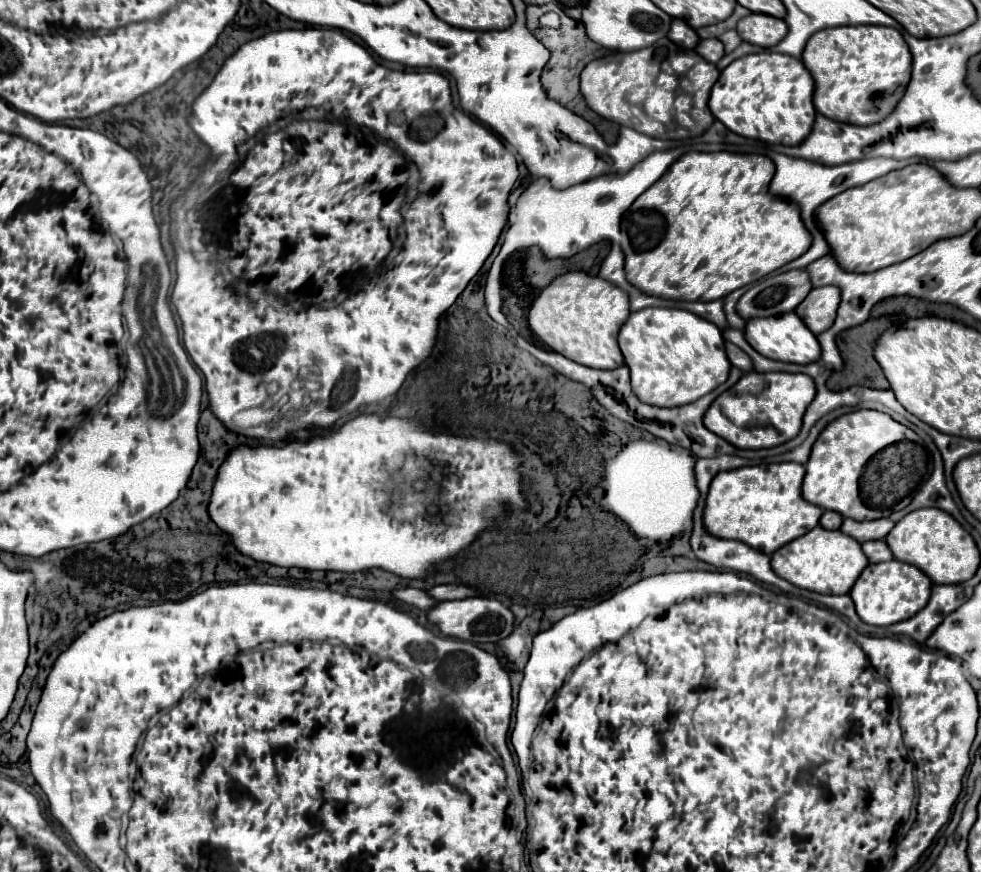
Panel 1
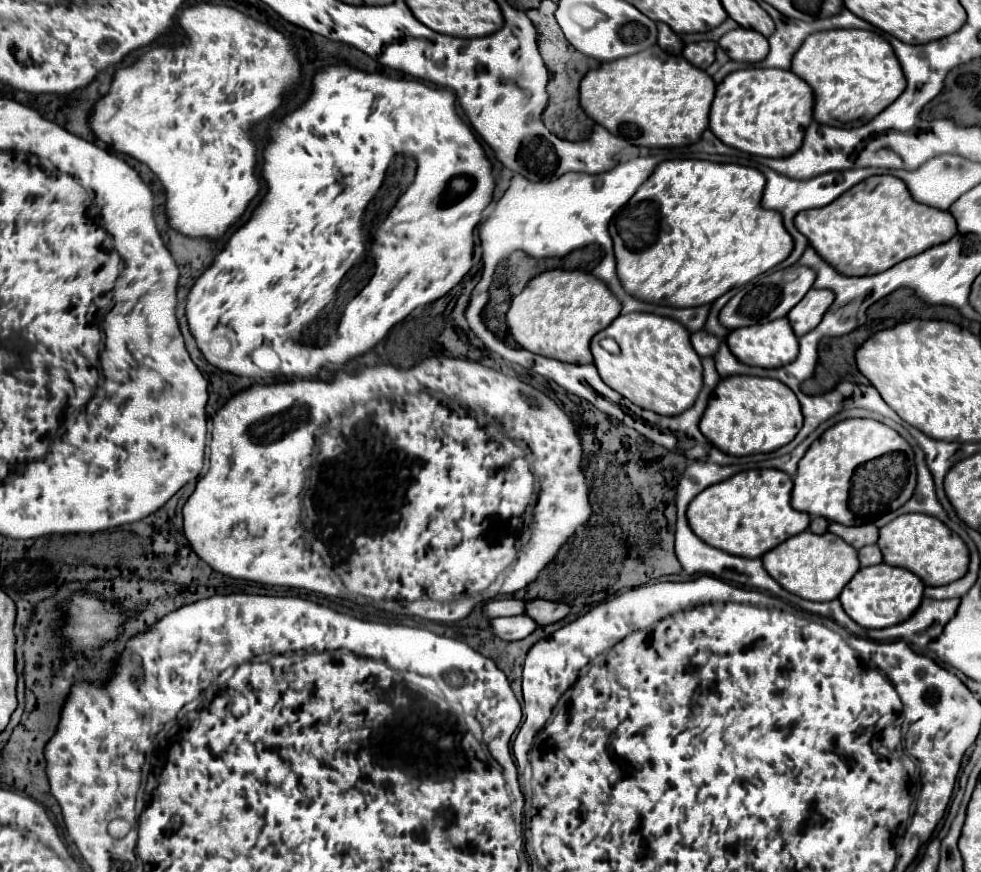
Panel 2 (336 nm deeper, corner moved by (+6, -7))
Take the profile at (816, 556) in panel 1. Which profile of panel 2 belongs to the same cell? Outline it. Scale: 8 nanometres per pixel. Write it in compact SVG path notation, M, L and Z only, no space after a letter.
M803 531L795 537L789 537L787 541L783 541L783 545L777 545L775 549L767 551L761 561L767 573L771 573L771 577L775 577L779 585L783 585L783 589L811 601L837 599L841 589L859 571L857 551L851 549L851 545L847 545L841 537L835 537L829 531L823 535Z

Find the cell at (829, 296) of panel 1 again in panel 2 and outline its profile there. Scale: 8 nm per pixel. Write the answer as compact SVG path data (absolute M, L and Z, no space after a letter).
M811 289L807 293L807 297L803 297L803 301L799 301L799 305L795 305L795 309L791 309L791 313L787 315L791 321L791 327L795 331L797 337L813 331L823 315L825 309L833 303L833 293L829 293L827 289Z

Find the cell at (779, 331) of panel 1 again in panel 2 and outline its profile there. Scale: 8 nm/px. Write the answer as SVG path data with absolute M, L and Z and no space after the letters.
M781 317L779 321L753 325L747 329L735 329L727 337L727 345L731 353L735 353L735 357L739 357L739 361L743 361L745 365L755 365L755 367L765 367L765 369L783 367L791 363L799 353L797 335L793 333L787 317Z

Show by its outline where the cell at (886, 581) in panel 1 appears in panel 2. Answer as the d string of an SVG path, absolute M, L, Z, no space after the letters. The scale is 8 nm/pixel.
M879 563L873 567L859 569L857 575L845 585L839 595L839 601L845 613L865 629L885 629L897 623L903 623L911 613L919 607L923 599L923 581L901 567L891 567L887 563Z

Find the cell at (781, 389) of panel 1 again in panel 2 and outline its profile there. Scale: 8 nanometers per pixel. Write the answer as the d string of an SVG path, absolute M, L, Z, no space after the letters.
M735 375L721 379L715 387L699 429L719 451L743 457L753 453L771 453L787 445L799 433L801 425L801 405L787 385L767 377Z

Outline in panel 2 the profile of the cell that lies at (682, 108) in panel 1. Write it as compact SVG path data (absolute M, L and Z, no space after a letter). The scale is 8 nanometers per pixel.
M657 45L631 57L621 57L591 69L581 79L581 107L613 135L637 147L685 147L701 139L709 127L709 107L715 81L681 55L669 55Z

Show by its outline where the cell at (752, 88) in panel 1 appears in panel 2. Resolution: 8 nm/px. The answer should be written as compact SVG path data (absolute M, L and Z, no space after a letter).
M739 69L717 85L709 121L713 135L729 147L749 155L789 157L801 147L805 129L813 121L813 93L811 87L791 71Z

